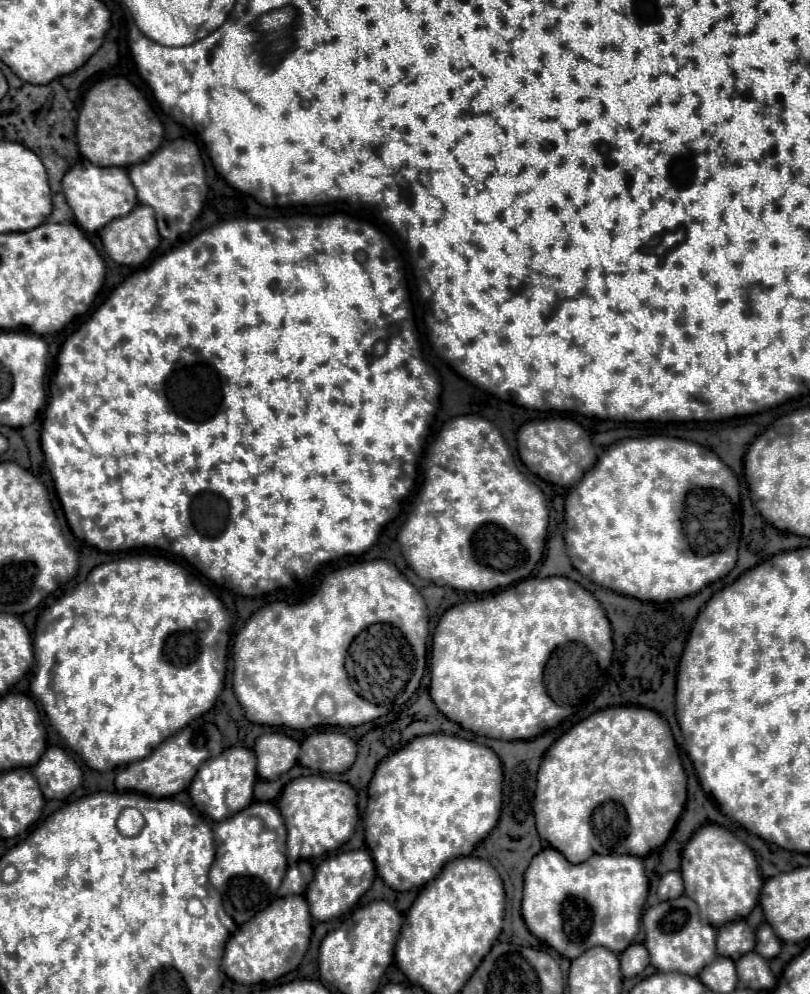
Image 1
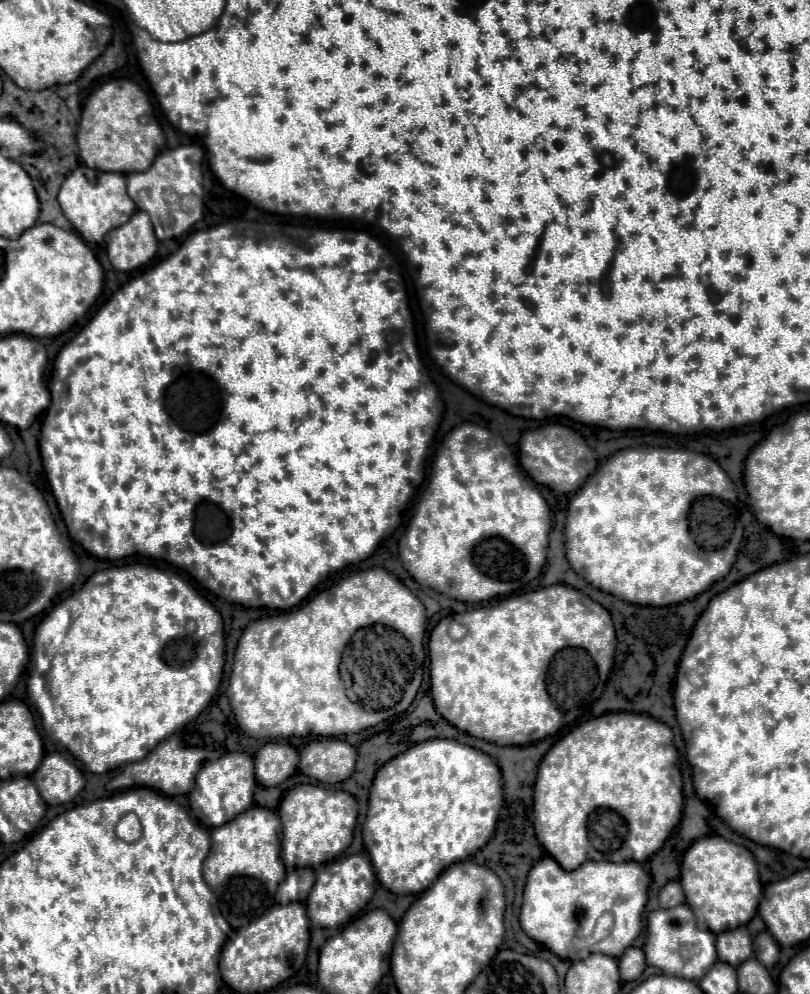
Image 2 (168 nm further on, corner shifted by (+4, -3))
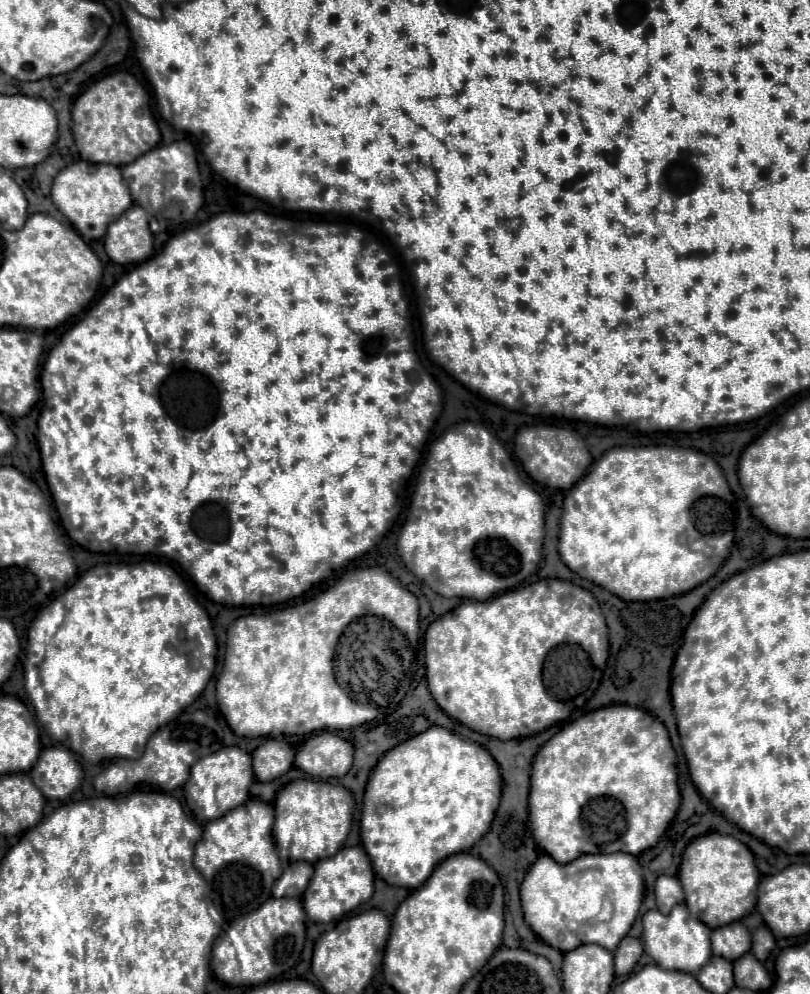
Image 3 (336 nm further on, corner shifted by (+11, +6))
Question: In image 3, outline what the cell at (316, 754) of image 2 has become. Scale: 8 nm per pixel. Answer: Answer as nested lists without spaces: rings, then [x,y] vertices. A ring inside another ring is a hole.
[[[321,731],[303,743],[295,765],[311,777],[343,777],[353,765],[353,745],[335,733]]]

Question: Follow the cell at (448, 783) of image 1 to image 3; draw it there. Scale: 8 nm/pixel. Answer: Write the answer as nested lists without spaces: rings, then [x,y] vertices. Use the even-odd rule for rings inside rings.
[[[429,727],[427,731],[403,741],[379,759],[365,787],[361,843],[371,859],[373,871],[389,885],[417,889],[425,883],[439,861],[453,853],[469,851],[487,833],[499,805],[499,795],[499,765],[479,743],[465,741],[459,734],[443,727]]]

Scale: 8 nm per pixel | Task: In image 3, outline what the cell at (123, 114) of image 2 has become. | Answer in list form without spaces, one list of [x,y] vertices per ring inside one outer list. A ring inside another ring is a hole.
[[[125,71],[99,79],[75,99],[73,137],[83,161],[109,165],[127,165],[161,141],[159,127],[149,109],[147,91],[131,73]]]

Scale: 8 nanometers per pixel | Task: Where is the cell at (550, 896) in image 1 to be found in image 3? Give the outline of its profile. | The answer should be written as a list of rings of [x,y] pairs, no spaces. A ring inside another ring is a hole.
[[[543,853],[529,867],[519,895],[525,923],[547,945],[559,951],[571,951],[579,945],[599,944],[615,951],[639,913],[643,871],[637,857],[629,853],[581,855],[567,865],[559,865]]]

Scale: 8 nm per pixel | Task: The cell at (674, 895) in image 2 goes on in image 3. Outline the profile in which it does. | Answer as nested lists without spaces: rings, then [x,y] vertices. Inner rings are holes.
[[[659,875],[655,881],[655,899],[663,915],[667,915],[673,909],[673,905],[683,903],[683,889],[679,879],[671,875]]]

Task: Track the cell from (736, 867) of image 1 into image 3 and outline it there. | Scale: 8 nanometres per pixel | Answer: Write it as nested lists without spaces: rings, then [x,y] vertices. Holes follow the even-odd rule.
[[[707,833],[693,839],[679,865],[679,881],[685,891],[685,905],[695,919],[701,919],[711,929],[737,921],[751,913],[757,901],[759,873],[753,865],[751,851],[737,839],[721,833]]]

